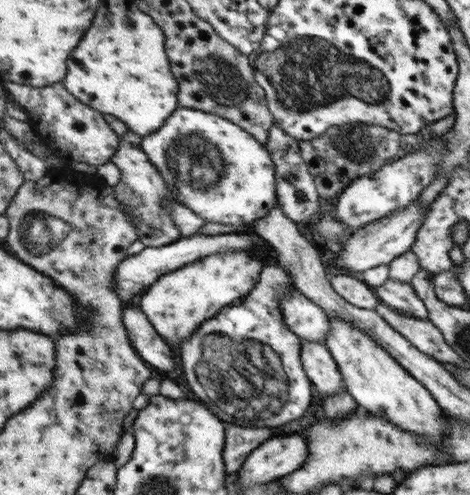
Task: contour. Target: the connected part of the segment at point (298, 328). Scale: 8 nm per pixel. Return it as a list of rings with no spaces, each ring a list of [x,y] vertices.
[[[296,287],[281,298],[281,309],[291,331],[302,340],[324,343],[331,329],[329,316]]]

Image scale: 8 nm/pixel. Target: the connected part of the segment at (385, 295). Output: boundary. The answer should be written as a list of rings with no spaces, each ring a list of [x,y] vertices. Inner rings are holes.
[[[389,278],[386,283],[376,287],[376,292],[380,295],[381,302],[391,309],[406,316],[427,318],[424,301],[420,300],[411,283],[401,283]]]

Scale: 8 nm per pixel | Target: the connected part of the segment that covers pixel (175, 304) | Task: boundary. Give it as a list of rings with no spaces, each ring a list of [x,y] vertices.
[[[246,251],[222,252],[199,258],[196,262],[178,267],[178,270],[163,274],[143,292],[140,302],[141,311],[148,316],[148,320],[156,327],[156,332],[179,354],[182,344],[192,336],[193,332],[202,327],[204,320],[212,318],[216,312],[220,312],[225,307],[234,302],[238,302],[246,296],[262,278],[263,267],[267,263],[264,256],[248,254]]]

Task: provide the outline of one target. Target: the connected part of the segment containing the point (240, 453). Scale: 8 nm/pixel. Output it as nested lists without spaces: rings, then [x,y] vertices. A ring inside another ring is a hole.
[[[231,422],[226,423],[226,446],[223,450],[223,461],[231,478],[243,468],[244,461],[255,448],[272,437],[270,428],[240,428]]]

